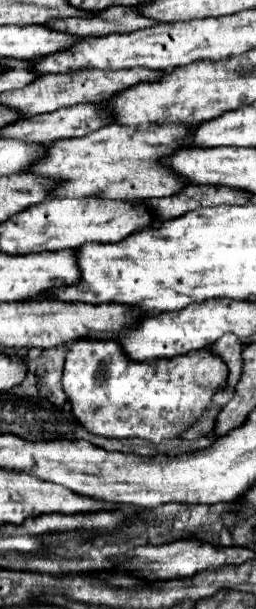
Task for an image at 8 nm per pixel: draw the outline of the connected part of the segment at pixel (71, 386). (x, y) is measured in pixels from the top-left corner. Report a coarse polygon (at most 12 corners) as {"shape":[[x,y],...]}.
{"shape":[[70,346],[64,392],[106,438],[180,437],[228,366],[210,350],[130,362]]}

